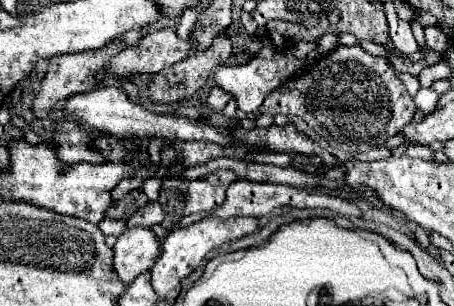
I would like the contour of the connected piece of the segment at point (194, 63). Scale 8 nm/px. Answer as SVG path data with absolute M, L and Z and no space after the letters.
M222 30L220 34L216 34L216 38L212 40L210 48L206 48L206 50L198 50L198 42L192 36L190 36L190 42L192 42L192 50L188 52L188 56L184 60L176 62L174 66L162 70L160 74L156 74L152 78L152 82L150 82L150 98L152 100L156 100L156 102L168 102L170 104L170 102L176 102L176 100L190 98L200 86L206 84L206 80L210 78L212 70L218 64L222 64L230 56L230 52L232 52L232 42L230 42L226 30Z

